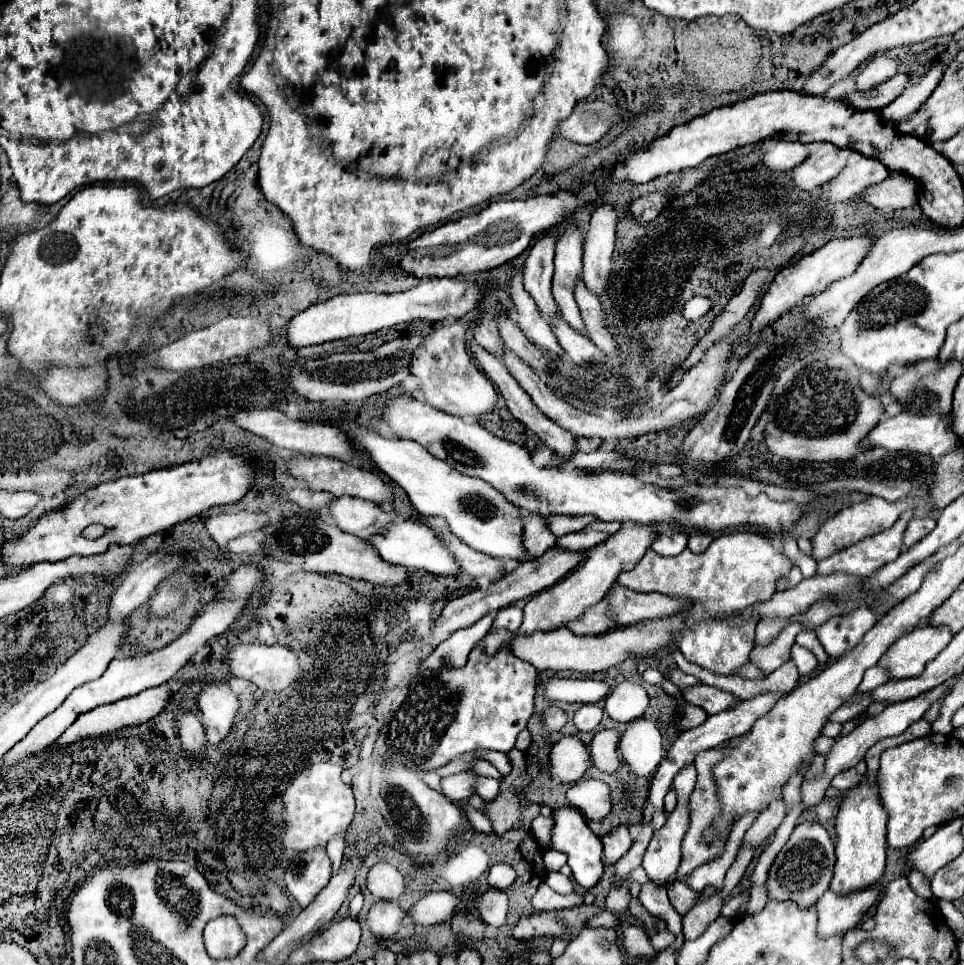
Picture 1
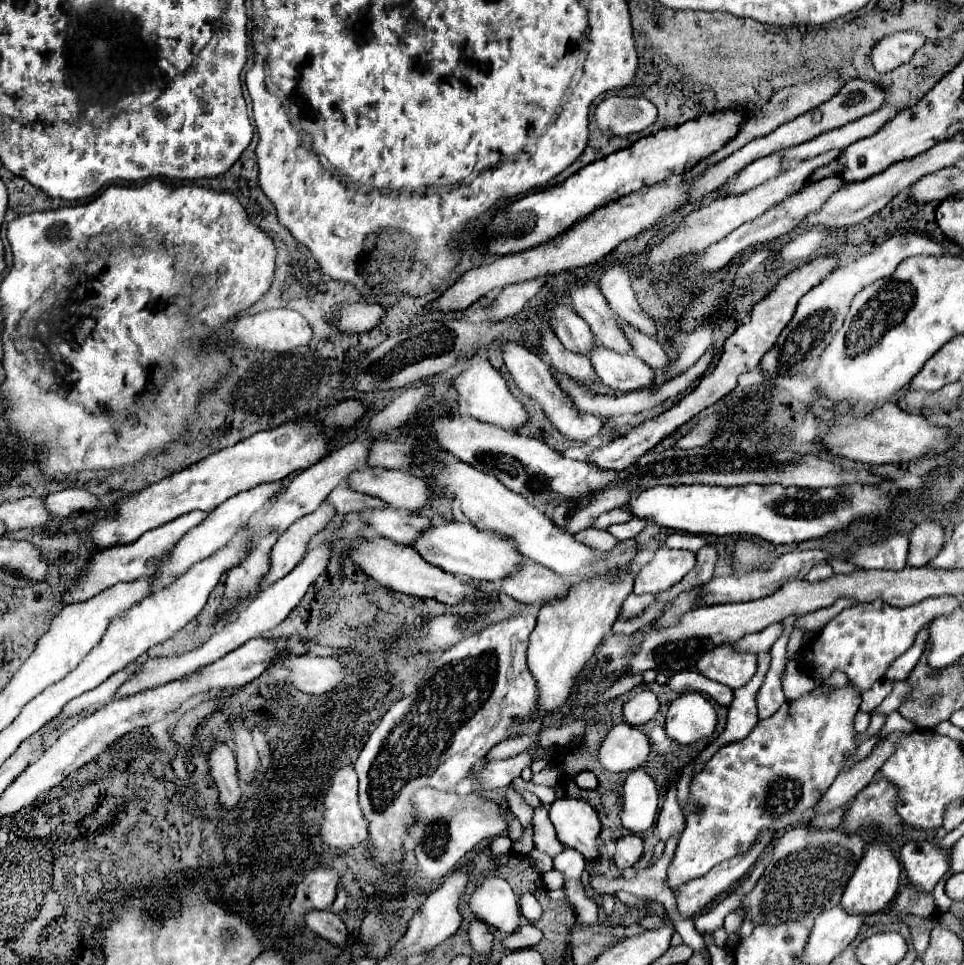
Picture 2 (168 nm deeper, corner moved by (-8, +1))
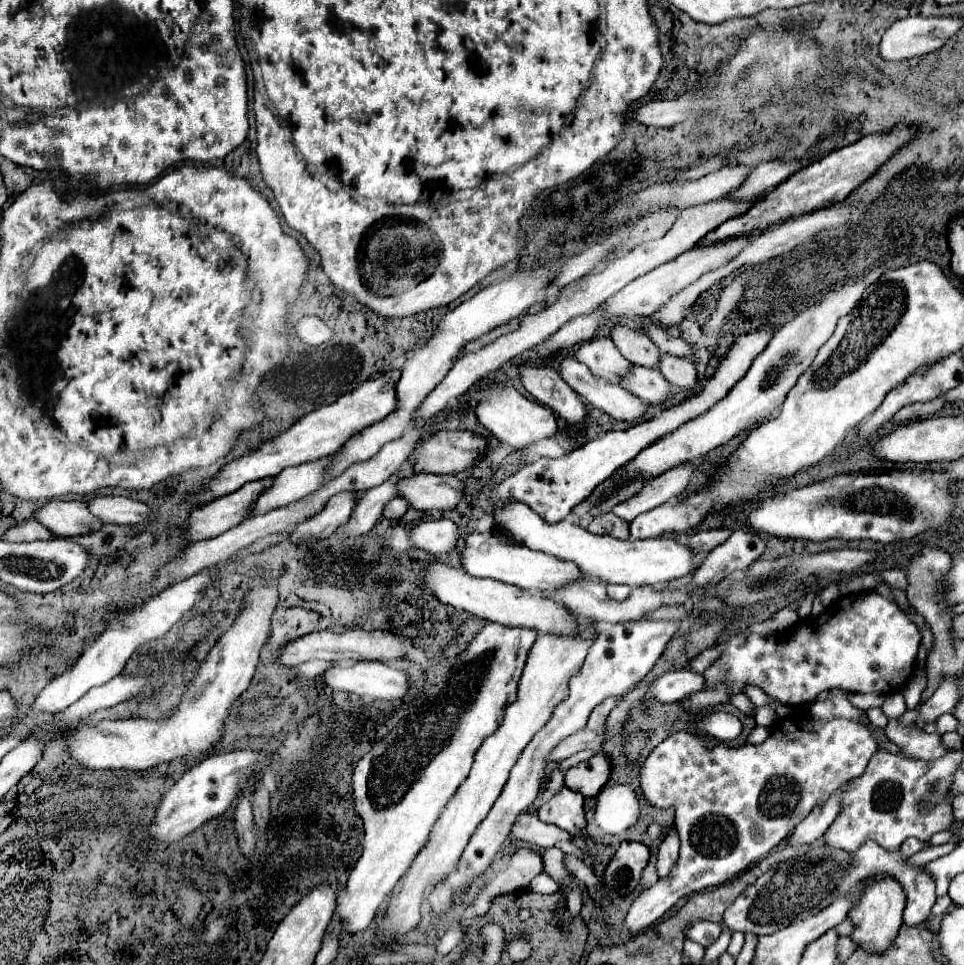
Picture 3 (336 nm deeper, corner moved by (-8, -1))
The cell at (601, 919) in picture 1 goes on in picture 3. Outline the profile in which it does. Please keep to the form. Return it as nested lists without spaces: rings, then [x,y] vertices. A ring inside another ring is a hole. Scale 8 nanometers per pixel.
[[[697,922],[687,928],[687,938],[693,942],[699,942],[703,947],[707,947],[721,934],[721,926],[715,922]]]

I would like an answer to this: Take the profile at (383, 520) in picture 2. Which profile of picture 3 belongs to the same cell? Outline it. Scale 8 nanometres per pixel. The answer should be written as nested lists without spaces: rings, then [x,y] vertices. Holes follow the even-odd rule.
[[[439,518],[417,524],[411,530],[411,540],[417,548],[433,556],[445,556],[457,548],[461,534],[455,522],[451,522],[449,518]]]

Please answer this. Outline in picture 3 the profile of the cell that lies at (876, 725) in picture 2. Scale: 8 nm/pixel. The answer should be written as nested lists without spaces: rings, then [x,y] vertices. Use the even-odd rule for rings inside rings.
[[[895,694],[895,696],[887,696],[883,702],[883,712],[887,714],[887,718],[899,718],[899,714],[903,714],[907,710],[903,694]]]

